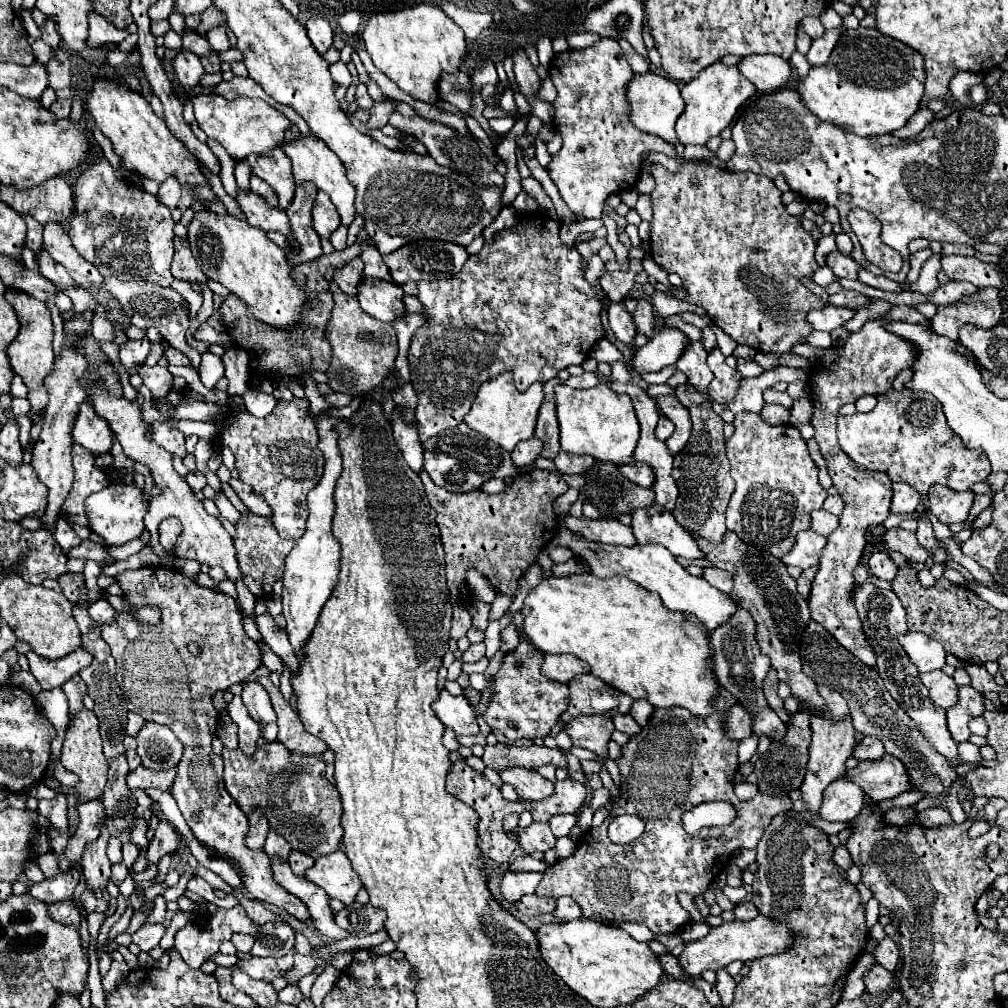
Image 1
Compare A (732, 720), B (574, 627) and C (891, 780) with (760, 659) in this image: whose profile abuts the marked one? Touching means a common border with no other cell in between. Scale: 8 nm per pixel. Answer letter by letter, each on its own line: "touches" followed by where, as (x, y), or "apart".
A: touches (747, 710)
B: touches (713, 662)
C: apart

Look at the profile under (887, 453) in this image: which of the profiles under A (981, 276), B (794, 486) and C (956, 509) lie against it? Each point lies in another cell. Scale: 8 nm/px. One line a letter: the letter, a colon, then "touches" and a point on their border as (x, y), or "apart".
A: apart
B: apart
C: touches (928, 500)

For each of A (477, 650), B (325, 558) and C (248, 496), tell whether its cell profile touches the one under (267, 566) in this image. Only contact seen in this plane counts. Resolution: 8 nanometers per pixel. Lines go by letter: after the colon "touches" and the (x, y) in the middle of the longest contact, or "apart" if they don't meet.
A: apart
B: touches (286, 556)
C: touches (260, 514)

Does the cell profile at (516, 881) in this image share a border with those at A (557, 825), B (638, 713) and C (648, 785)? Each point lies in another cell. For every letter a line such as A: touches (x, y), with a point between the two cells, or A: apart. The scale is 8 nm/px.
A: apart
B: apart
C: touches (538, 882)

